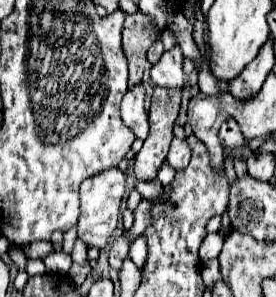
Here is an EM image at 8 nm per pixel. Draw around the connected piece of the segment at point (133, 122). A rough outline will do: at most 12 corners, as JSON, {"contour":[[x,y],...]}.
{"contour":[[139,83],[121,101],[121,119],[139,139],[149,133]]}

